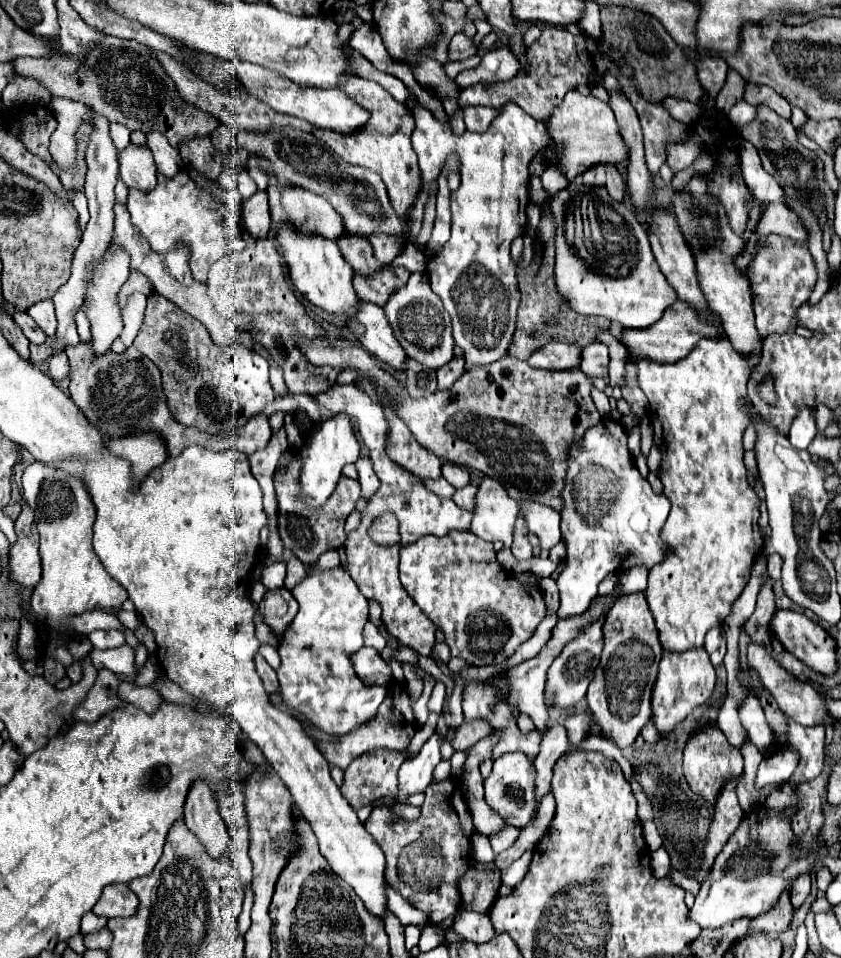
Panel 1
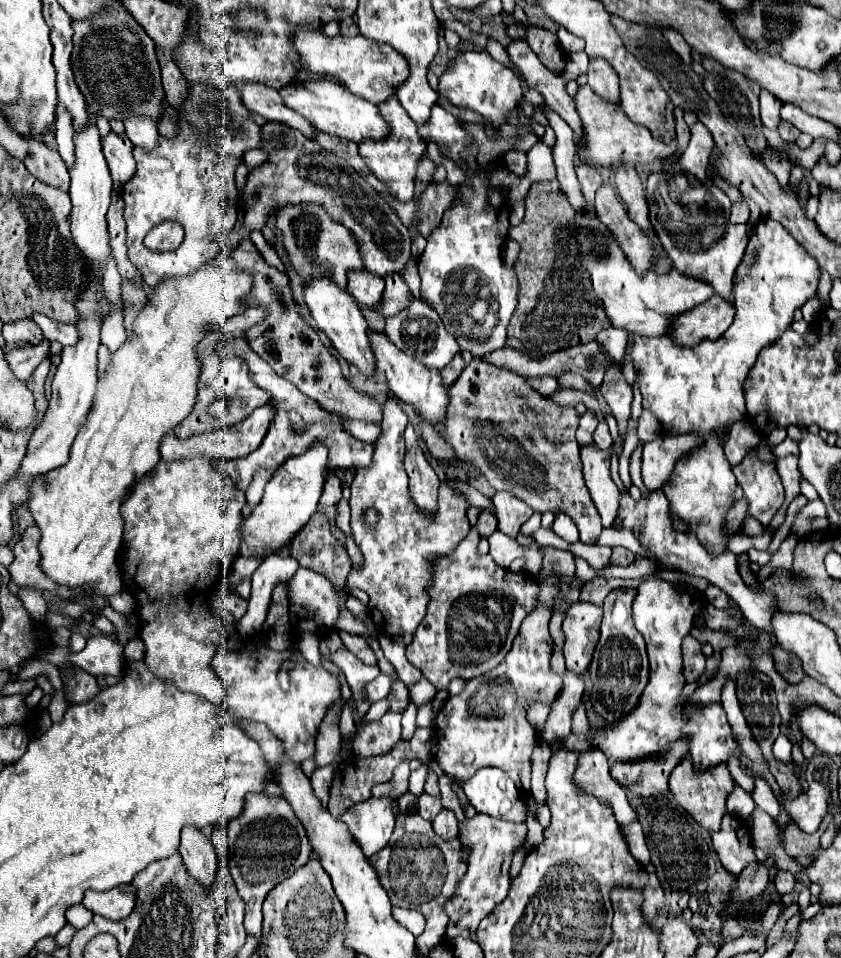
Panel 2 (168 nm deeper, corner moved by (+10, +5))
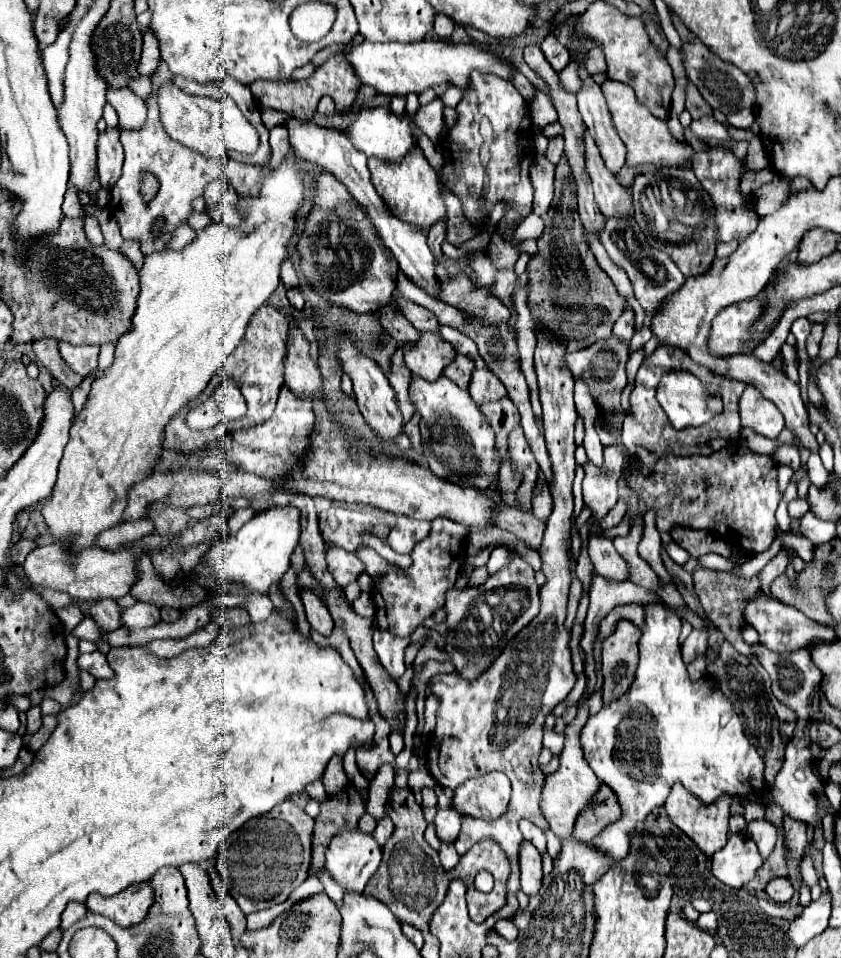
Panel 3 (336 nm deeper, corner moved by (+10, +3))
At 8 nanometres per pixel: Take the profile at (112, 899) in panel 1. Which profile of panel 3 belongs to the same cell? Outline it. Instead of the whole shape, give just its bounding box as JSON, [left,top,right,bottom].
[86,882,154,928]

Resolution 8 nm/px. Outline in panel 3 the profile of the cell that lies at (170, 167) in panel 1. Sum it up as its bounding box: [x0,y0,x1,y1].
[106,88,146,130]

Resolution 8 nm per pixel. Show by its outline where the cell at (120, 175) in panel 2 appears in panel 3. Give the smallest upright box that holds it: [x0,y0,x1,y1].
[96,128,124,190]

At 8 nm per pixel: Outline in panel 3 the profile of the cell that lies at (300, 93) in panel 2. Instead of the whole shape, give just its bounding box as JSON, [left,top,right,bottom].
[348,108,418,162]

